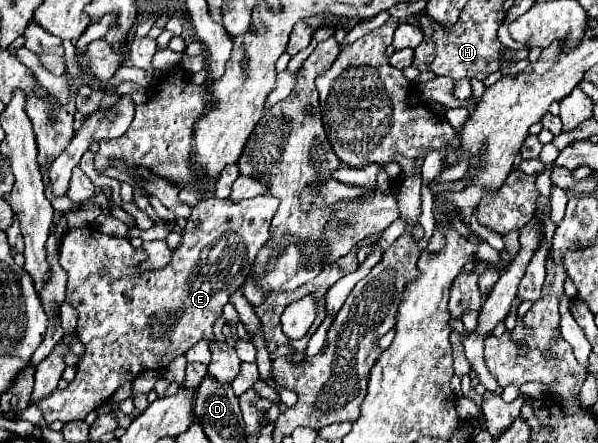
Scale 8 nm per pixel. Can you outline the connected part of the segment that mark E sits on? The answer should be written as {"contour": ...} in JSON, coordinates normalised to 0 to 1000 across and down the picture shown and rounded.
{"contour":[[[433,440],[423,449],[406,449],[390,458],[383,449],[336,449],[306,517],[306,540],[289,567],[279,603],[263,612],[232,612],[229,598],[241,589],[236,560],[224,560],[216,540],[186,535],[152,512],[115,517],[99,558],[99,594],[112,612],[112,675],[132,702],[129,761],[142,779],[135,819],[129,824],[129,847],[112,878],[92,878],[75,901],[62,905],[79,950],[125,950],[142,946],[145,932],[182,905],[196,874],[209,860],[222,860],[242,833],[273,833],[293,806],[309,801],[333,770],[356,765],[356,729],[370,716],[373,688],[383,679],[386,661],[396,657],[410,625],[420,616],[423,589],[450,540],[450,508],[463,476],[467,454],[453,440]]]}

